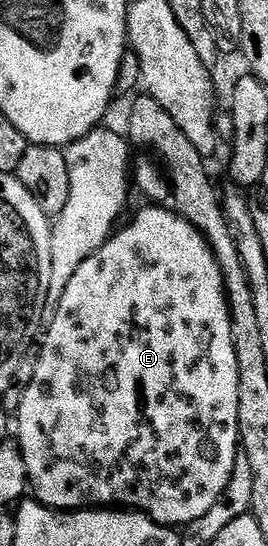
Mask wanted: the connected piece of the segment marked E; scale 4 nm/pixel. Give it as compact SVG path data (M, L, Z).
M144 208L131 221L130 227L123 231L122 228L115 230L105 245L92 253L92 257L88 257L80 269L76 269L49 323L41 340L42 347L40 343L36 373L32 373L32 381L16 412L16 442L24 457L26 478L32 495L34 491L33 498L45 507L60 511L86 509L91 505L121 505L126 509L141 511L157 523L165 523L167 527L175 529L204 517L204 513L208 513L208 509L212 509L212 505L216 505L224 493L240 454L238 366L236 349L232 345L230 306L226 303L226 286L220 267L212 249L206 244L206 238L173 210Z

